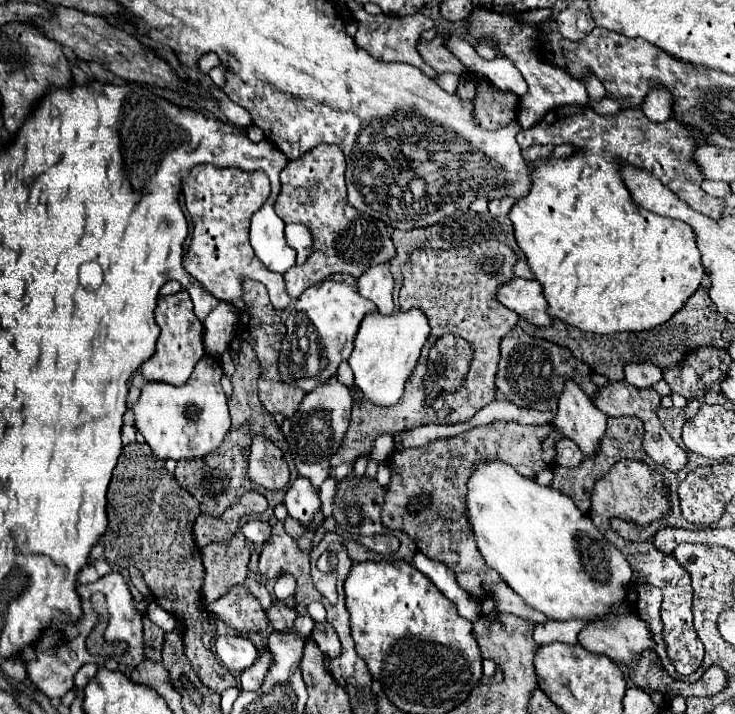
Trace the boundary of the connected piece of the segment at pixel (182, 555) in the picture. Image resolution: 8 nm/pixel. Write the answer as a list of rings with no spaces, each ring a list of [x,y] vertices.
[[[129,443],[123,447],[109,483],[107,501],[109,527],[103,535],[105,559],[113,569],[137,565],[153,599],[183,623],[185,655],[205,687],[217,693],[237,687],[237,679],[217,661],[211,649],[217,619],[203,605],[201,587],[205,567],[193,539],[193,523],[201,513],[199,501],[179,487],[177,479],[165,469],[165,461],[157,459],[147,443]]]

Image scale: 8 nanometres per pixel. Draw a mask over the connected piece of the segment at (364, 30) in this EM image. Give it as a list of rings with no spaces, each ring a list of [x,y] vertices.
[[[347,1],[347,7],[351,9],[353,13],[353,7],[359,7],[355,9],[353,17],[355,17],[355,23],[357,23],[357,33],[355,33],[355,43],[369,51],[371,55],[375,55],[375,59],[383,59],[383,61],[401,61],[401,63],[409,63],[409,65],[415,65],[419,67],[427,77],[435,79],[437,73],[421,59],[421,55],[417,53],[417,43],[421,39],[421,33],[425,29],[431,29],[433,27],[433,21],[421,13],[415,13],[415,15],[407,15],[407,17],[395,17],[395,15],[369,15],[365,13],[361,7],[361,3],[355,3],[355,1]]]

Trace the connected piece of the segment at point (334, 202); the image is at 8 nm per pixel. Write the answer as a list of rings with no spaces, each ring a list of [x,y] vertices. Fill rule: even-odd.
[[[319,145],[303,159],[289,161],[281,171],[281,193],[275,201],[275,213],[285,223],[301,223],[311,229],[313,253],[301,267],[291,267],[285,279],[285,291],[297,299],[313,283],[321,283],[329,275],[345,273],[359,277],[369,267],[389,263],[395,257],[395,247],[383,221],[369,217],[363,211],[351,209],[345,191],[345,155],[335,145]]]

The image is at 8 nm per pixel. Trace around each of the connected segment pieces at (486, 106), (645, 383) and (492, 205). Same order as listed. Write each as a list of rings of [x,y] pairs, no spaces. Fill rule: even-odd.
[[[487,81],[477,83],[475,97],[475,117],[485,129],[499,129],[517,115],[519,99],[507,91],[499,91]]]
[[[625,363],[625,381],[635,387],[649,387],[663,379],[661,369],[651,363]]]
[[[511,197],[493,199],[493,201],[489,201],[489,211],[491,211],[495,217],[501,217],[501,215],[507,215],[513,205],[515,205],[515,199],[511,199]]]

